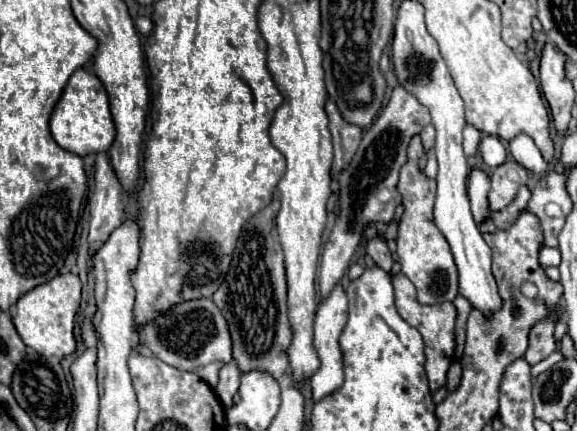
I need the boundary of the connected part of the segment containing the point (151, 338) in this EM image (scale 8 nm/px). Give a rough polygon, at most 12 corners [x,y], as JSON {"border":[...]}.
{"border":[[211,299],[171,305],[139,325],[139,345],[213,389],[231,361]]}

